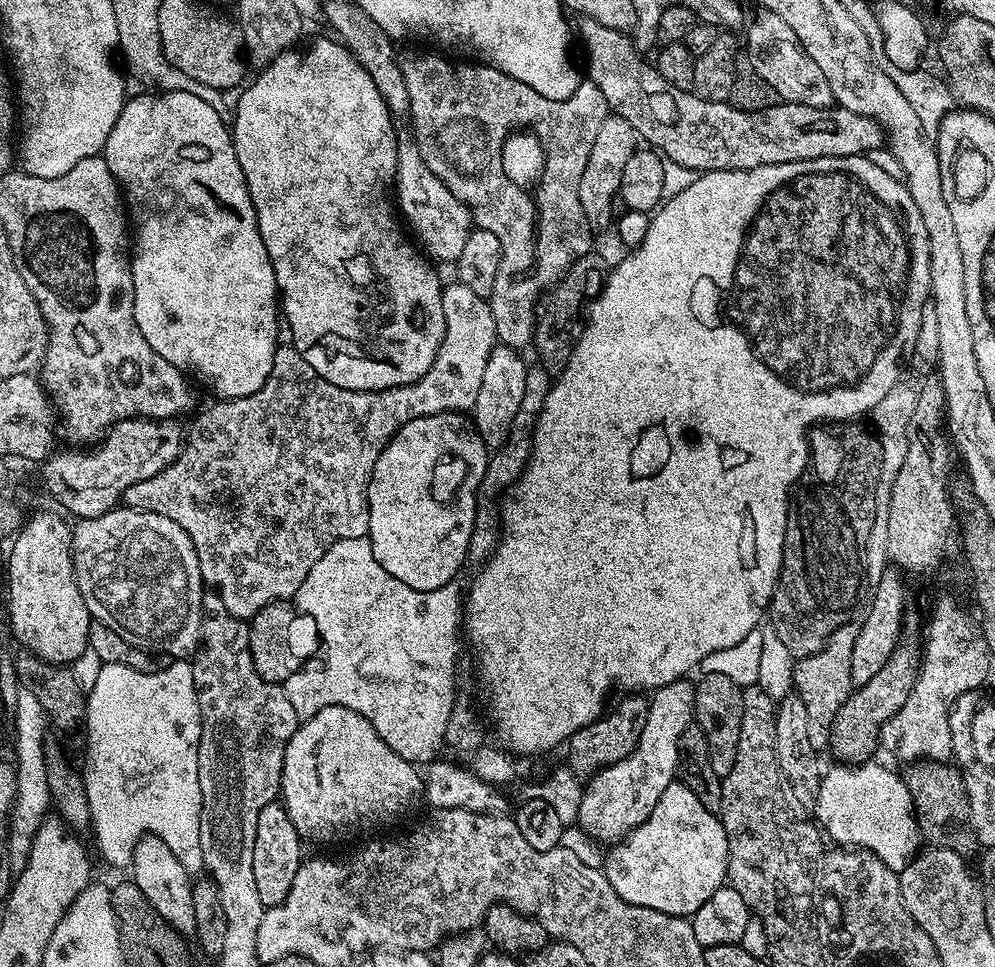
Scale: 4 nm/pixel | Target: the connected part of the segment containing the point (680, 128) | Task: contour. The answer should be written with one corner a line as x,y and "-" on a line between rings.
587,18
581,19
580,24
580,40
584,43
584,52
588,55
588,72
587,79
594,82
594,86
598,86
598,90
602,90
602,98
606,98
609,109
615,115
626,118
626,122
630,122
630,126
634,126
637,137
645,145
651,146
656,152
663,154
667,159
678,163
680,166
688,167
690,170
703,174
705,172
725,172
726,170
750,170
758,166
770,166
771,164
781,164
782,162
802,162
803,160
813,160
814,158
822,158
829,156
830,158
838,158
839,156
863,156
872,154
875,148
883,149
886,144
884,129
876,120
866,118
862,114
854,114
854,110
846,110
839,106
830,108
815,108
814,106
802,106
801,104
785,104
778,102
774,106
770,106
766,110
758,110
757,112
743,112
738,110
731,102
710,102
706,98
696,95
695,92
686,90
678,90
678,86
670,86
670,82
666,82
666,78
662,78
662,74
658,74
655,63
643,60
641,49
637,48
631,35
619,32
618,30
610,30
610,26
602,26
602,22
594,22

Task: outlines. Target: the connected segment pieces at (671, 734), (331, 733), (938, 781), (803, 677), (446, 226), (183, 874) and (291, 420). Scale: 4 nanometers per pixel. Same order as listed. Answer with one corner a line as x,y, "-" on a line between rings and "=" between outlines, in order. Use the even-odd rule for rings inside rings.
688,678
670,682
651,693
646,726
642,730
642,738
638,738
638,746
634,746
634,750
624,760
597,772
583,787
584,796
580,799
576,824
590,839
597,840
600,844
608,844
607,846
615,846
642,822
646,822
646,818
650,818
650,810
654,810
658,798
662,798
662,790
666,790
666,786
670,786
677,779
680,766
678,738
682,738
682,730
686,730
686,726
694,722
697,703
695,683
=
326,706
309,720
303,721
290,738
284,751
280,795
286,814
294,824
301,841
313,840
316,844
328,844
340,840
351,832
372,828
395,818
408,808
408,803
422,792
422,772
417,765
394,754
386,742
374,730
374,726
362,714
346,706
=
922,760
907,765
908,772
903,773
904,785
910,790
912,808
916,811
916,824
920,827
920,835
933,848
949,848
959,856
971,857
972,851
977,851
976,835
972,829
970,818
970,802
966,798
966,786
964,785
963,771
948,762
937,762
935,760
=
848,627
832,636
818,654
801,656
792,668
792,688
795,695
806,702
806,714
810,714
810,746
817,750
829,747
832,735
832,720
838,714
842,702
854,690
850,678
850,653
854,651
854,638
858,638
856,628
=
408,138
401,139
398,143
394,200
398,205
399,215
406,221
414,236
416,231
415,239
433,261
456,261
458,254
462,254
462,245
466,243
466,238
474,227
472,211
432,173
430,166
426,166
418,146
=
143,836
134,846
130,865
131,872
131,883
136,884
138,890
142,890
146,902
150,902
153,910
162,914
162,918
166,918
170,927
178,930
181,936
185,938
195,937
192,880
190,873
182,866
182,862
178,862
178,858
174,858
174,850
170,850
170,846
166,846
166,842
162,842
162,838
=
459,282
449,284
443,289
442,312
446,314
446,334
442,338
442,346
438,350
436,360
430,366
430,370
426,370
426,374
422,378
418,378
418,382
397,388
387,388
377,392
342,390
342,386
334,386
334,382
326,382
326,378
319,376
314,370
314,366
310,366
310,362
306,362
306,358
302,358
302,354
298,354
296,348
277,347
272,363
272,374
262,386
262,390
233,400
217,399
215,401
217,404
213,408
206,409
193,422
192,432
190,428
186,436
186,443
180,450
179,458
170,466
166,466
166,470
162,470
162,474
154,474
154,478
146,478
146,482
136,482
134,486
130,486
130,490
124,492
123,503
129,508
137,508
143,512
162,514
188,530
198,554
200,576
205,585
222,598
224,608
230,615
236,616
240,620
251,621
252,616
258,614
258,610
262,610
262,606
270,606
276,600
291,601
296,595
298,586
302,586
306,574
310,574
310,566
314,566
314,562
318,562
318,558
322,558
322,554
326,554
326,550
331,544
346,538
362,538
368,535
368,523
370,522
368,487
374,470
374,462
378,462
378,454
382,454
382,450
388,445
390,438
394,438
398,429
414,418
426,418
430,414
442,414
443,412
464,414
474,408
478,390
481,389
482,374
485,373
487,359
490,358
492,349
498,344
494,314
485,297
474,294
474,290
470,290
470,286

